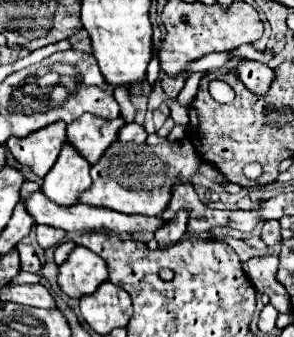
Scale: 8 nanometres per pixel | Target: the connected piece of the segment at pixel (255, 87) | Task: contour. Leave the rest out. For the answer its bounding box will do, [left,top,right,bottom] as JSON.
[234,59,274,97]

